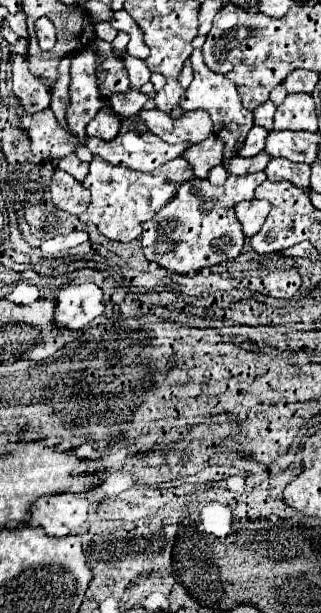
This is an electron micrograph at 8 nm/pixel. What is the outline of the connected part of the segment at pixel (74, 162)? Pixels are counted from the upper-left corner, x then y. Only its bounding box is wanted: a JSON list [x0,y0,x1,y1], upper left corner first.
[57,155,89,181]

